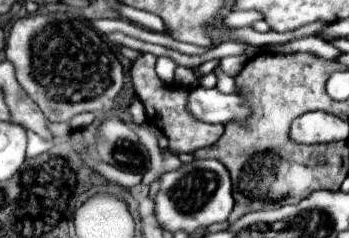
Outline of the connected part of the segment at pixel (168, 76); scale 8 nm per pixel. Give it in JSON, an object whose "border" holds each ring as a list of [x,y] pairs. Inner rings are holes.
{"border":[[[161,56],[158,57],[156,63],[156,73],[159,78],[164,81],[166,84],[173,83],[174,80],[174,71],[177,67],[177,64],[172,61],[172,59],[168,59],[168,57]]]}

